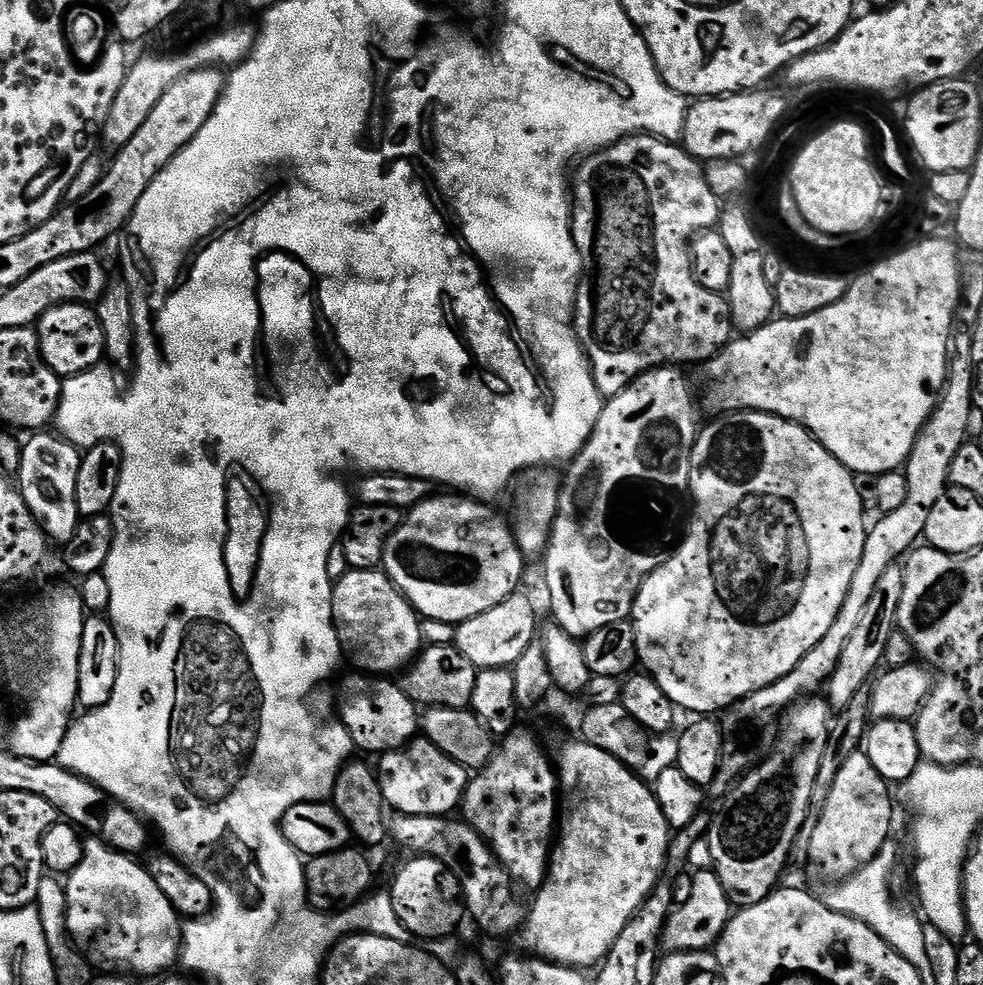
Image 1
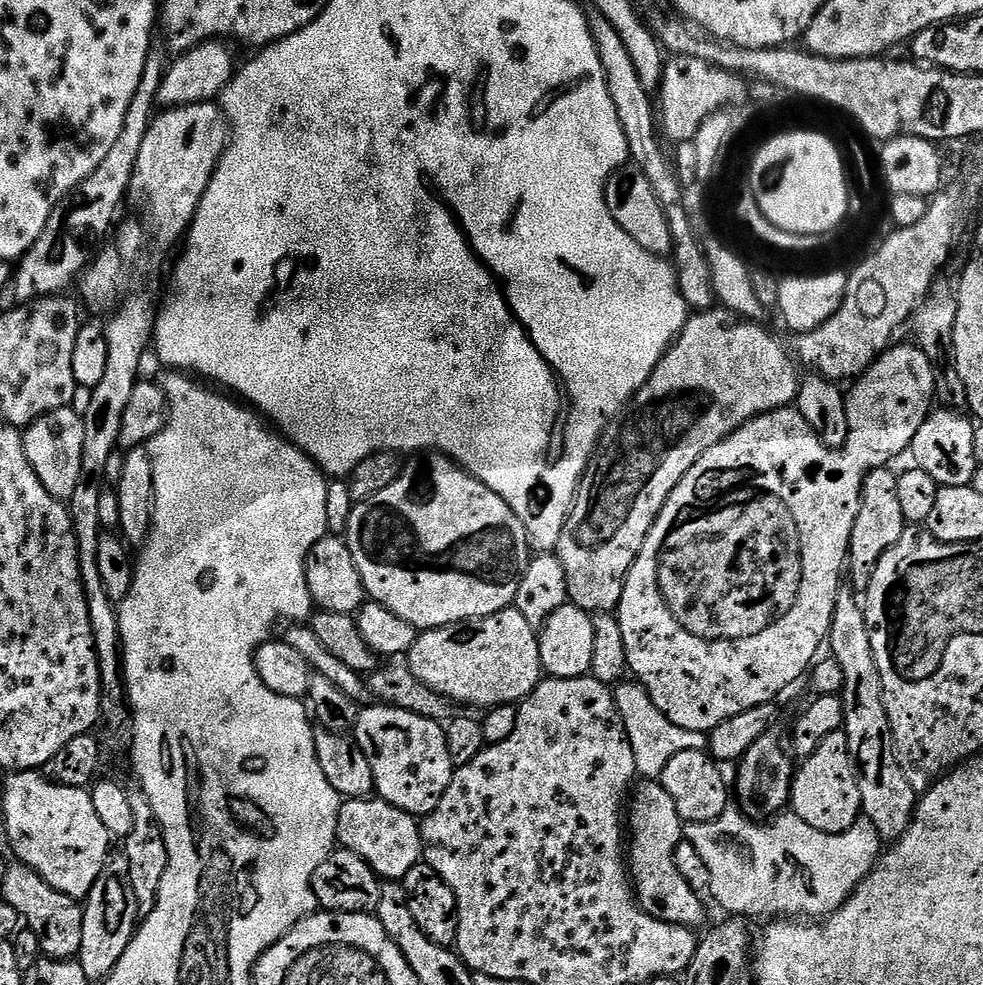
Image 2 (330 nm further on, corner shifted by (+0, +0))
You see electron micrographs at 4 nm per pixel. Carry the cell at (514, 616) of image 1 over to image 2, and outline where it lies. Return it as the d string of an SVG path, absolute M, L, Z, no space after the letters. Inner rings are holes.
M514 606L503 608L502 611L495 612L489 616L481 616L479 620L470 620L463 624L448 624L444 628L430 628L421 631L419 635L417 635L412 649L406 653L406 663L408 669L414 674L414 678L426 682L426 686L430 686L432 690L438 690L438 694L447 696L449 700L455 702L457 705L473 704L474 707L480 708L479 710L497 708L503 704L519 705L538 687L542 679L542 669L540 667L540 638L537 629L532 628L530 622L526 622L526 618L522 618L522 614L518 614L518 610Z

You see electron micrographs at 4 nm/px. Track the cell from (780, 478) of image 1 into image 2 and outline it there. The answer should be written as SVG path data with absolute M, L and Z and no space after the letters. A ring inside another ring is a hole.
M905 342L889 348L875 360L862 378L855 381L856 389L850 392L850 434L844 447L837 450L827 448L814 434L810 422L802 418L795 407L776 408L772 412L764 412L753 420L747 420L738 431L732 432L722 442L710 446L698 462L678 482L678 486L670 494L666 506L658 514L634 566L630 566L630 574L626 578L626 586L622 590L618 619L622 626L622 642L626 642L626 658L628 672L650 694L654 706L666 714L674 726L682 726L686 730L713 732L726 718L734 718L734 714L742 714L754 706L771 704L779 692L784 692L800 675L813 667L814 661L821 655L820 647L825 647L832 631L832 615L836 605L836 596L842 587L840 575L846 572L850 534L854 530L854 518L858 518L858 510L862 502L862 488L868 473L875 468L887 468L895 456L900 456L911 449L914 434L918 434L918 426L926 422L928 413L933 411L934 397L938 392L938 372L927 351L915 348L912 342Z

